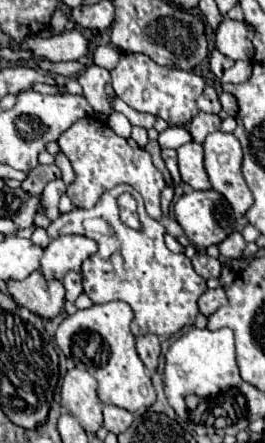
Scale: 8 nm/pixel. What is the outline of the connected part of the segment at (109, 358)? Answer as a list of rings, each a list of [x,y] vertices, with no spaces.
[[[117,300],[95,304],[87,310],[77,310],[73,316],[67,316],[55,332],[55,342],[77,368],[85,368],[99,382],[99,398],[105,404],[137,412],[139,408],[149,408],[155,402],[155,390],[151,378],[147,376],[147,368],[135,350],[131,320],[133,310],[125,302]]]

